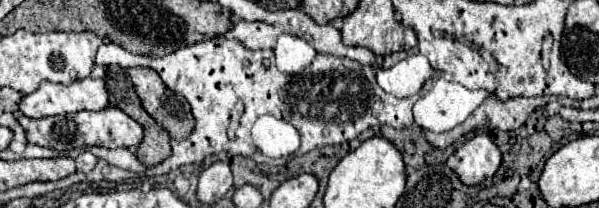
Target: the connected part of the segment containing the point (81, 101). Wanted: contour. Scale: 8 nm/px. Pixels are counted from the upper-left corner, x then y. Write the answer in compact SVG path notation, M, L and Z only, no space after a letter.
M94 66L88 78L74 80L70 84L54 84L54 82L42 82L38 90L34 90L28 96L22 96L18 102L18 108L28 118L46 118L56 114L72 114L80 110L102 110L108 106L108 94L104 88L104 68Z

